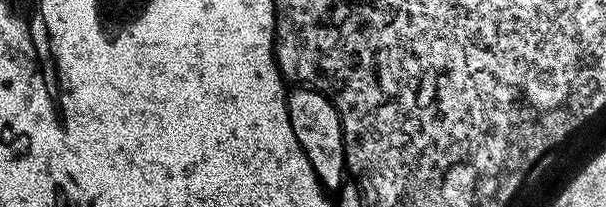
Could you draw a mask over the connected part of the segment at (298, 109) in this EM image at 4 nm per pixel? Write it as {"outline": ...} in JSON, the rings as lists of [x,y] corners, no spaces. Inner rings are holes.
{"outline":[[[295,88],[287,95],[287,111],[293,136],[297,136],[297,144],[301,144],[305,156],[309,156],[309,164],[313,164],[313,172],[317,172],[324,190],[338,191],[345,181],[347,158],[343,155],[343,125],[335,105],[320,90]]]}

